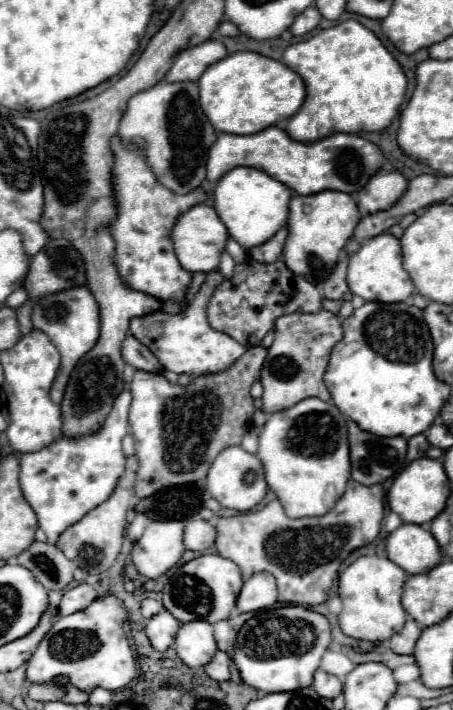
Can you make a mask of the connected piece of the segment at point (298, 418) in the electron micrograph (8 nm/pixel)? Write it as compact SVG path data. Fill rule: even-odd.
M315 397L303 399L285 411L269 415L267 423L259 433L257 457L263 463L269 489L277 495L289 517L321 517L335 507L339 497L345 493L345 485L351 475L345 417L333 403Z

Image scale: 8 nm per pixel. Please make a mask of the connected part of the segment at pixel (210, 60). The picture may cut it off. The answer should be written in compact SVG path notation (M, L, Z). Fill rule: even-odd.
M205 41L197 47L191 47L191 49L185 49L183 53L179 53L179 57L175 59L173 67L167 71L165 75L165 81L169 83L177 83L177 81L197 81L203 71L217 63L219 59L223 59L227 55L227 49L221 41Z

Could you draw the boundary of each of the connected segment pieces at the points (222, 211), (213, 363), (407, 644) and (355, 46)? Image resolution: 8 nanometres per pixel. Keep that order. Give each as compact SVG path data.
M235 167L225 173L215 191L213 191L213 207L219 219L225 223L229 235L245 249L251 251L257 245L269 241L285 223L289 213L291 189L269 177L265 171L253 167Z
M221 271L207 273L205 283L201 285L199 293L185 307L185 311L181 311L179 315L169 315L165 311L155 311L151 315L143 315L143 317L131 319L131 335L137 341L141 341L145 347L149 347L149 351L159 359L159 363L167 371L187 373L187 375L197 377L197 375L203 375L203 373L219 373L219 371L227 369L229 365L235 363L235 359L239 359L245 353L245 347L239 345L229 335L215 331L207 323L207 315L205 315L207 301L211 297L211 293L215 291L215 287L223 279L225 277L221 275Z
M407 619L407 623L403 625L403 629L389 639L389 647L391 647L395 653L411 655L415 643L417 643L417 639L419 639L419 635L421 635L419 623L413 621L413 619Z
M347 19L319 31L311 39L289 45L283 53L283 63L289 69L295 69L307 85L305 103L285 127L295 141L303 143L339 131L381 131L395 119L407 91L407 77L397 59L371 29L355 19Z

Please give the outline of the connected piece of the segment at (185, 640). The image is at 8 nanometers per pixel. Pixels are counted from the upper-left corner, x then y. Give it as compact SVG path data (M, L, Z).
M207 621L183 623L175 635L175 651L185 665L203 667L217 651L213 639L213 625Z

